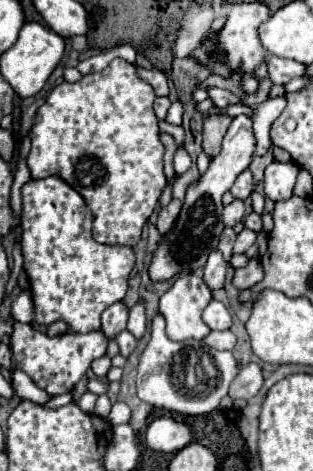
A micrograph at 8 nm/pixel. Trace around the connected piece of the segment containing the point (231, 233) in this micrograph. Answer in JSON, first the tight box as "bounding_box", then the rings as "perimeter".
{"bounding_box":[219,228,237,264],"perimeter":[[[225,228],[223,234],[221,234],[221,240],[219,240],[219,250],[221,250],[221,254],[227,264],[230,264],[232,257],[231,250],[233,250],[233,242],[235,242],[235,238],[237,238],[235,230],[233,230],[233,228]]]}

